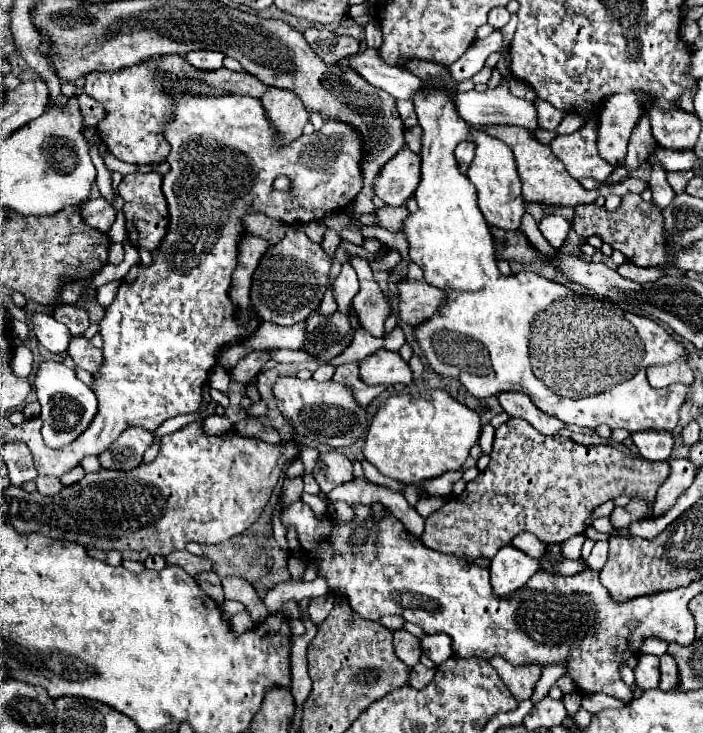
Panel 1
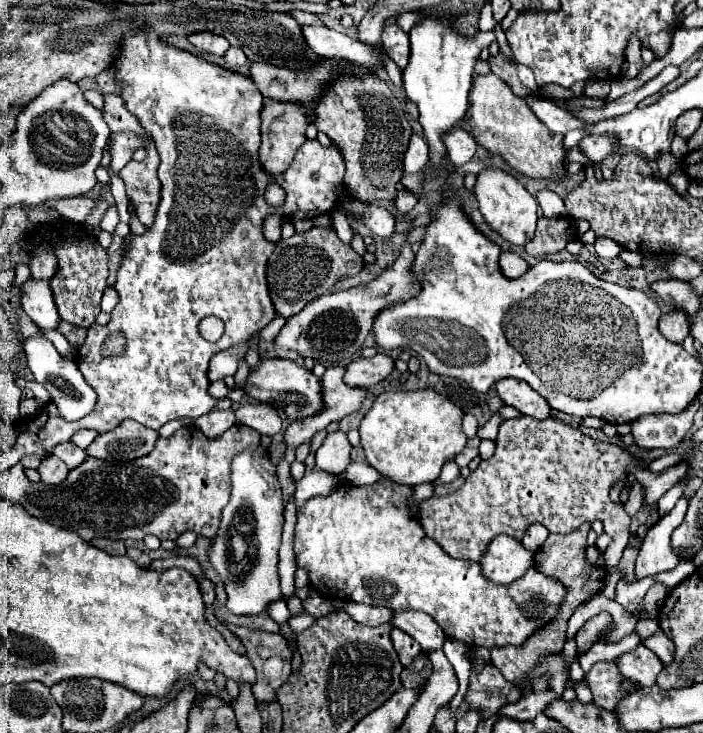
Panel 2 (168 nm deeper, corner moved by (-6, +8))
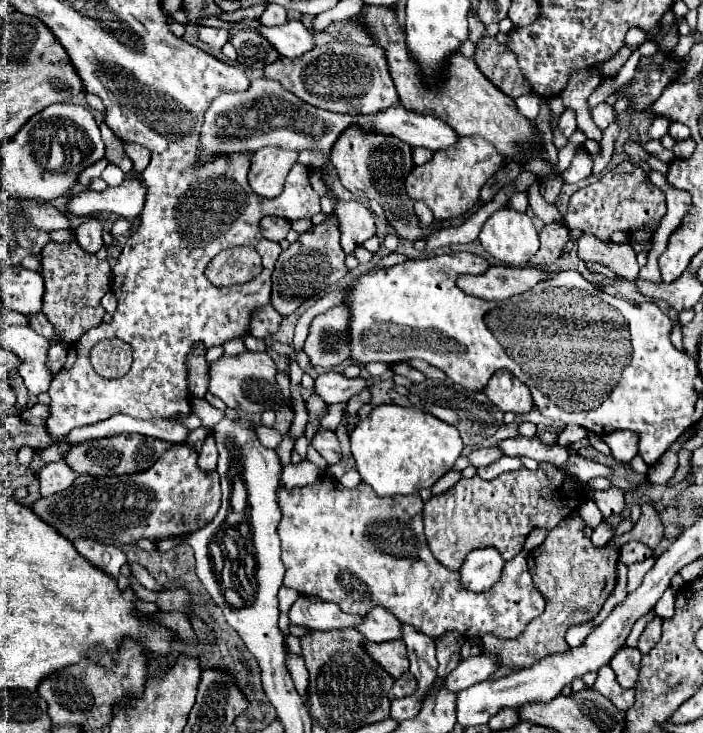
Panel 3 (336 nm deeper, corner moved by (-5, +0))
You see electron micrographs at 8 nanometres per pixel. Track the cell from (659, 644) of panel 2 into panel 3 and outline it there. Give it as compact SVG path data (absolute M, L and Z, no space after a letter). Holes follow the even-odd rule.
M655 617L651 623L647 623L647 627L643 629L643 633L641 633L641 637L639 637L639 641L637 641L637 649L645 655L645 653L649 653L653 647L655 647L655 643L659 641L659 637L661 637L661 623L663 623L663 619L661 617Z

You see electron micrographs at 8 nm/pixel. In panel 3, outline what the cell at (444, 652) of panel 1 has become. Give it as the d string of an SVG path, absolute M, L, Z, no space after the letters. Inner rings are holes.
M383 607L369 609L363 615L363 621L359 625L355 625L355 631L363 633L363 637L373 643L401 639L399 629L401 629L401 623Z

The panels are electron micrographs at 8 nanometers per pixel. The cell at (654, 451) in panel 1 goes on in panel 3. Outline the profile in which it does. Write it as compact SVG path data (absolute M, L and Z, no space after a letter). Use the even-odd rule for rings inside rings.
M615 431L603 437L609 445L611 455L619 463L629 463L637 455L637 435L631 431Z

